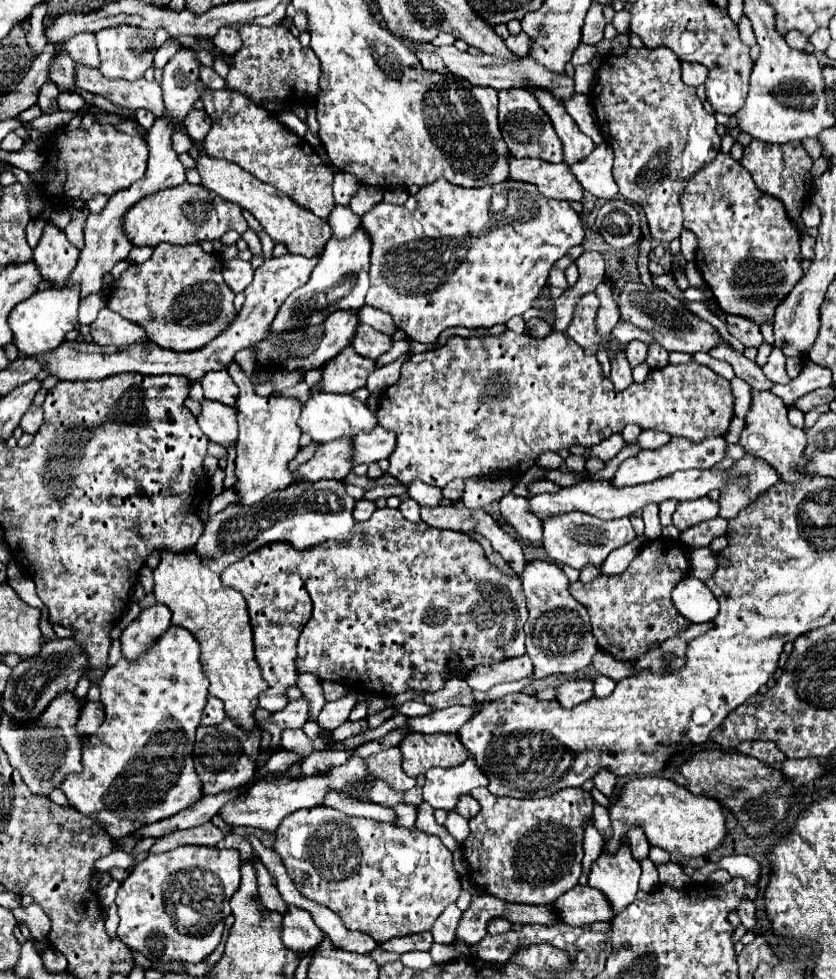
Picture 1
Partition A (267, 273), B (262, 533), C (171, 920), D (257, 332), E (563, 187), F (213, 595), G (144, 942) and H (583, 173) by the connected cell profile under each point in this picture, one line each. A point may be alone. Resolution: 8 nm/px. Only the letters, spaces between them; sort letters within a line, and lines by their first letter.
A D
B
C G
E
F
H

